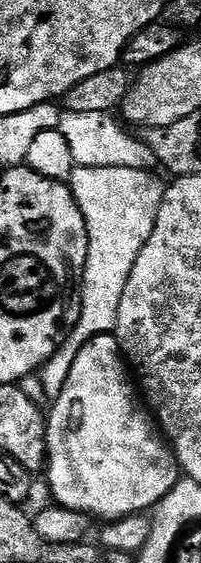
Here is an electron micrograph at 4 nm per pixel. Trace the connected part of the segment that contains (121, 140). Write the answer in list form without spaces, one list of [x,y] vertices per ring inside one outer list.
[[[64,111],[60,116],[59,130],[70,145],[70,157],[74,157],[77,167],[94,169],[138,169],[155,172],[158,164],[154,149],[138,135],[131,135],[124,129],[125,124],[112,113],[74,113]]]

